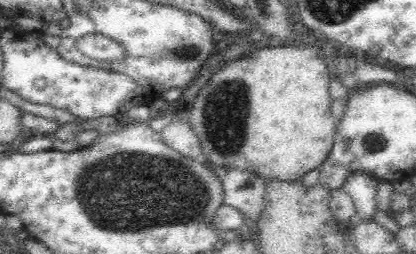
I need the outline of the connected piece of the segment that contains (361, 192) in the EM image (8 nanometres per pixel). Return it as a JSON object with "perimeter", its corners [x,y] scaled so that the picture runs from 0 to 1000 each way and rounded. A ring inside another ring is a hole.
{"perimeter":[[[853,677],[853,685],[839,685],[820,732],[820,748],[829,748],[849,780],[853,835],[868,858],[868,874],[897,874],[897,843],[911,835],[906,787],[901,787],[911,717],[916,709],[901,693],[887,693],[877,677]]]}

